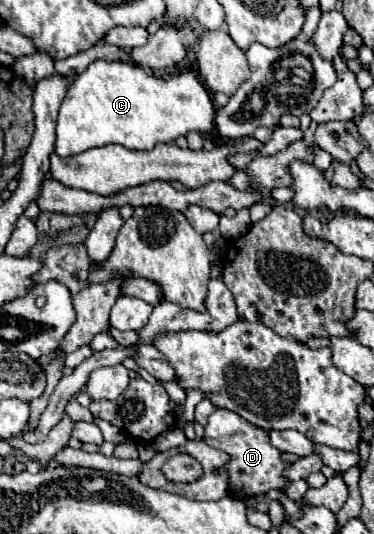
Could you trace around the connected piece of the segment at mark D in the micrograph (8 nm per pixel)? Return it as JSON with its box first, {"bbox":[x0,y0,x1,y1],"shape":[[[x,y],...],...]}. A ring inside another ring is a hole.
{"bbox":[203,409,291,499],"shape":[[[217,409],[209,423],[205,425],[203,441],[219,451],[225,451],[229,455],[229,463],[225,465],[229,475],[229,491],[237,499],[265,495],[271,489],[283,491],[291,481],[283,475],[291,463],[283,461],[283,453],[271,445],[269,431],[245,421],[241,415],[229,411],[229,409]]]}

